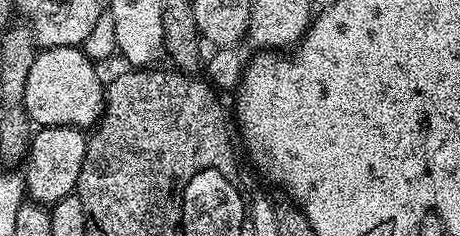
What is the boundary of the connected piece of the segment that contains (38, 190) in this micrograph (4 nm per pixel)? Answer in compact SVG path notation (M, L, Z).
M43 126L36 129L31 136L31 148L25 159L24 187L28 197L40 205L52 206L57 200L74 193L79 185L81 164L85 164L88 135L77 126Z

